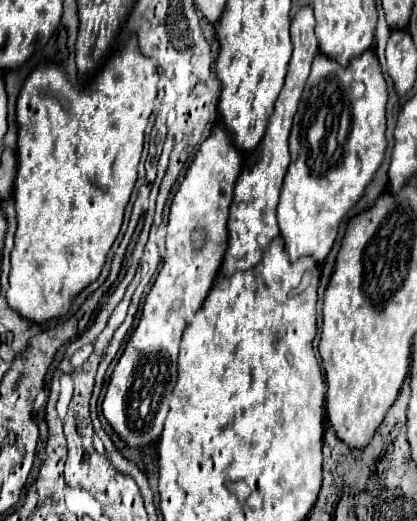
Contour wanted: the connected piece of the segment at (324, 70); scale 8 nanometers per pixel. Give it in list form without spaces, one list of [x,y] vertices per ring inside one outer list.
[[[373,50],[355,56],[347,66],[317,54],[307,78],[291,136],[291,164],[283,180],[277,222],[291,260],[313,256],[323,262],[333,248],[339,224],[363,196],[365,186],[383,162],[387,82]]]

